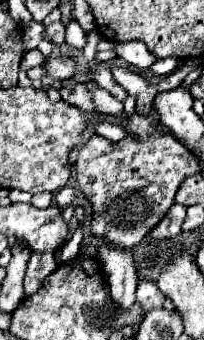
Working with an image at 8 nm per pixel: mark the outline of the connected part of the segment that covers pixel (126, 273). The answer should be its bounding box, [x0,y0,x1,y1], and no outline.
[97,245,137,311]

